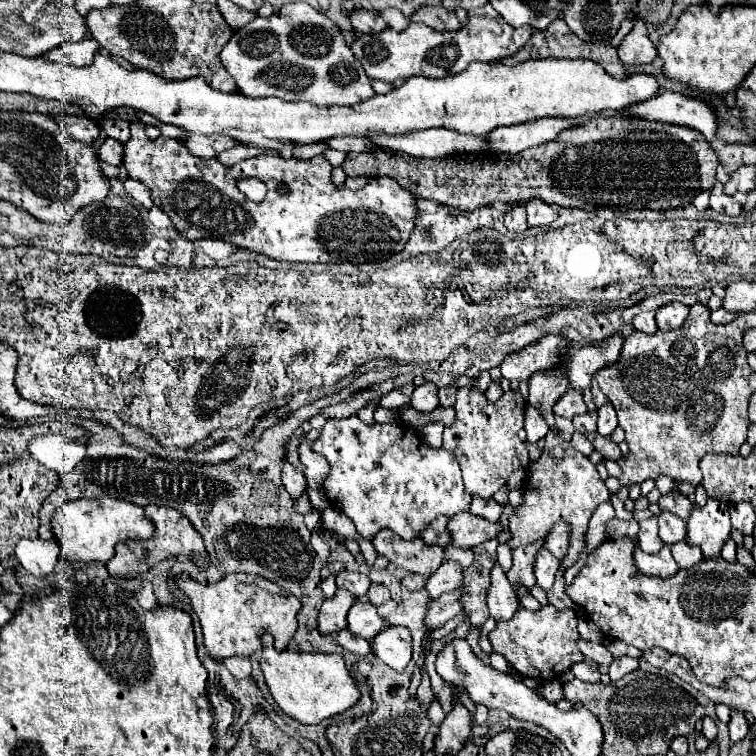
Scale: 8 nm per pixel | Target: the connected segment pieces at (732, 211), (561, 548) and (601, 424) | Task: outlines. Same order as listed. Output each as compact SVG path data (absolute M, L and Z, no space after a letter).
M721 193L721 195L711 195L709 209L717 211L717 213L731 215L731 217L741 215L741 205L739 205L733 197L729 197L729 195L725 195L725 193Z
M559 521L557 525L553 525L553 529L549 531L549 535L545 537L545 547L559 559L565 557L565 551L569 547L569 525Z
M605 403L603 407L597 409L599 411L599 419L597 419L597 431L601 435L611 435L617 427L617 413L613 409L611 403Z

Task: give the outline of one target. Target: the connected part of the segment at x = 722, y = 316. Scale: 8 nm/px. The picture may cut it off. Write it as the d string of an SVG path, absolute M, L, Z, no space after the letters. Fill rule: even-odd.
M723 307L717 309L717 311L711 311L711 321L713 321L715 325L719 325L719 323L721 323L721 325L723 325L723 323L731 323L735 317L737 317L735 313L729 313L729 311L723 309Z

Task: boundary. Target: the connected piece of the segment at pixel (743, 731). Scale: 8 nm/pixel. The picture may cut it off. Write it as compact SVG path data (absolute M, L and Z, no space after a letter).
M731 711L731 721L729 721L729 733L731 733L731 741L737 743L747 735L749 727L747 727L747 719L745 715L741 715L739 711Z

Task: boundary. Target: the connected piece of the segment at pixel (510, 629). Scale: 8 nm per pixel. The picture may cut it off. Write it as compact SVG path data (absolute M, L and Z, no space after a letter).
M553 605L541 607L541 611L517 609L509 621L499 621L495 631L489 633L489 641L495 653L501 653L509 665L523 677L539 681L557 679L571 665L583 661L583 653L577 647L577 615L573 609L559 611Z

